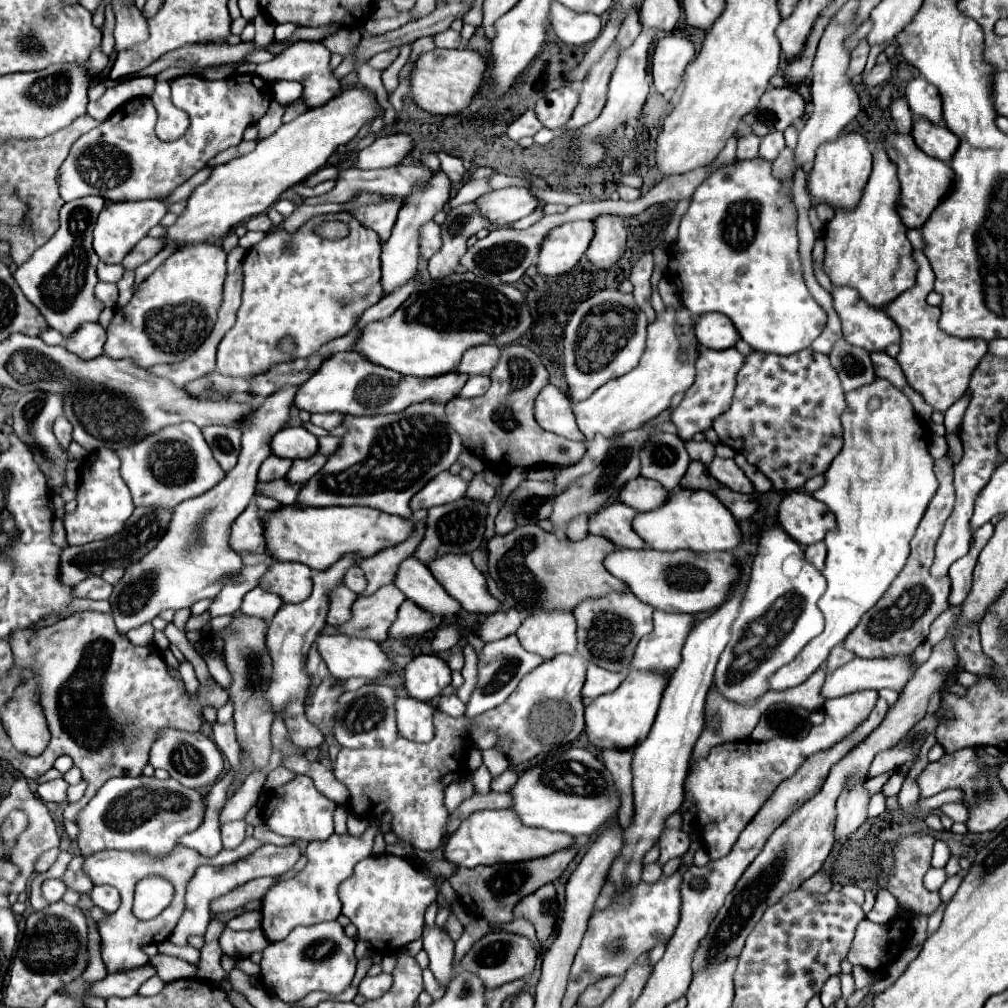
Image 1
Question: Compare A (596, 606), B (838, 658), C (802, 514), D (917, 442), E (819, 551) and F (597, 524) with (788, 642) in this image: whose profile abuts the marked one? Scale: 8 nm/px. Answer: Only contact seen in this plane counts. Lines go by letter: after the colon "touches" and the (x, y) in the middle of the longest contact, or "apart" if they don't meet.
A: apart
B: apart
C: touches (790, 536)
D: touches (813, 637)
E: touches (808, 561)
F: apart

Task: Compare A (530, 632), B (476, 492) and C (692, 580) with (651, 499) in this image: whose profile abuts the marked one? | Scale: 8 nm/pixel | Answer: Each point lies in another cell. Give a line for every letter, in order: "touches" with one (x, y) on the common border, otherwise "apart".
A: apart
B: apart
C: apart

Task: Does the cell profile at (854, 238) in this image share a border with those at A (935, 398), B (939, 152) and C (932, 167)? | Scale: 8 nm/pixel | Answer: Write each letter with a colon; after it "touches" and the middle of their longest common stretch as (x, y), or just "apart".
A: touches (914, 282)
B: apart
C: touches (899, 186)

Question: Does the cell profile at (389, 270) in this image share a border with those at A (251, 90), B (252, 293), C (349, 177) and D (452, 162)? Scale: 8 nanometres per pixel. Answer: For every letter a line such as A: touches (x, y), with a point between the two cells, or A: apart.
A: apart
B: touches (380, 271)
C: touches (418, 184)
D: touches (446, 174)

